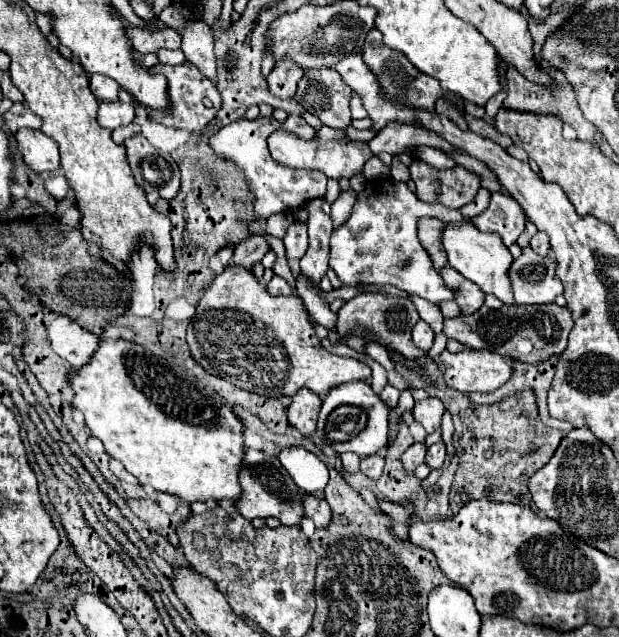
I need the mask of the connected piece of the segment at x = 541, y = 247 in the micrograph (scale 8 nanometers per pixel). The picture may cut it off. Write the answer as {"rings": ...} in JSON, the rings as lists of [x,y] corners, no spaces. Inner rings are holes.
{"rings":[[[536,232],[536,234],[534,234],[534,238],[532,238],[532,242],[530,242],[530,248],[532,248],[536,254],[546,256],[546,254],[548,254],[548,250],[550,250],[548,234],[544,234],[544,232]]]}

